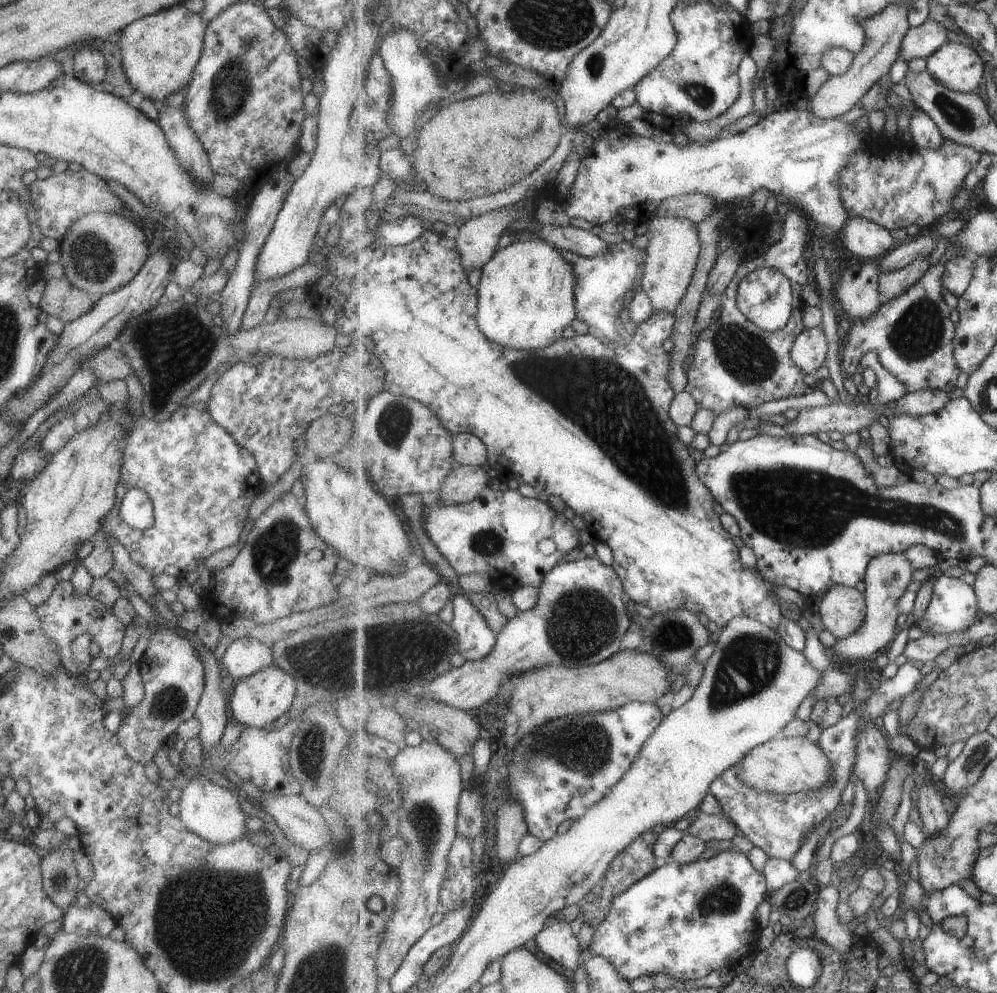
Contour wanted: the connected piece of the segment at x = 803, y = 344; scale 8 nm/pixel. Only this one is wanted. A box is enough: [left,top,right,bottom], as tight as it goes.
[792,326,830,378]

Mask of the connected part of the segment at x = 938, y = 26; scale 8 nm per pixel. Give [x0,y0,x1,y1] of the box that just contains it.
[900,18,950,64]

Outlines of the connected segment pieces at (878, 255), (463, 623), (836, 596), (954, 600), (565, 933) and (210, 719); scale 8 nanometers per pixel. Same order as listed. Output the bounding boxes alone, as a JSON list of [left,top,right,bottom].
[[841,216,899,259],[453,594,499,661],[821,586,868,639],[914,574,980,636],[537,917,582,971],[176,627,228,752]]

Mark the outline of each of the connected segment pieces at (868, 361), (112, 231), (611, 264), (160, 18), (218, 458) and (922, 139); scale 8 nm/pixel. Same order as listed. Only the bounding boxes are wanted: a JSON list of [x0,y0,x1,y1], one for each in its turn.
[[862,352,910,415],[59,212,150,296],[563,241,647,341],[119,4,207,102],[100,407,259,578],[911,106,947,150]]

